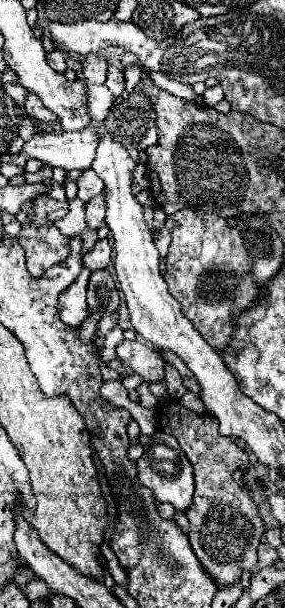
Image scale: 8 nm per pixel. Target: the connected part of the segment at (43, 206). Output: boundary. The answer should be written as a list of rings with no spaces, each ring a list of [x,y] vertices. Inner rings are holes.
[[[43,194],[43,196],[39,196],[39,198],[33,200],[33,212],[31,212],[31,216],[33,216],[35,222],[31,226],[23,224],[23,230],[17,236],[19,244],[25,250],[27,270],[29,270],[31,276],[41,276],[47,268],[63,262],[65,256],[69,254],[69,238],[63,236],[59,232],[59,228],[54,224],[54,221],[63,218],[67,214],[67,210],[69,210],[67,202],[59,202],[59,200],[51,198],[49,194]]]

